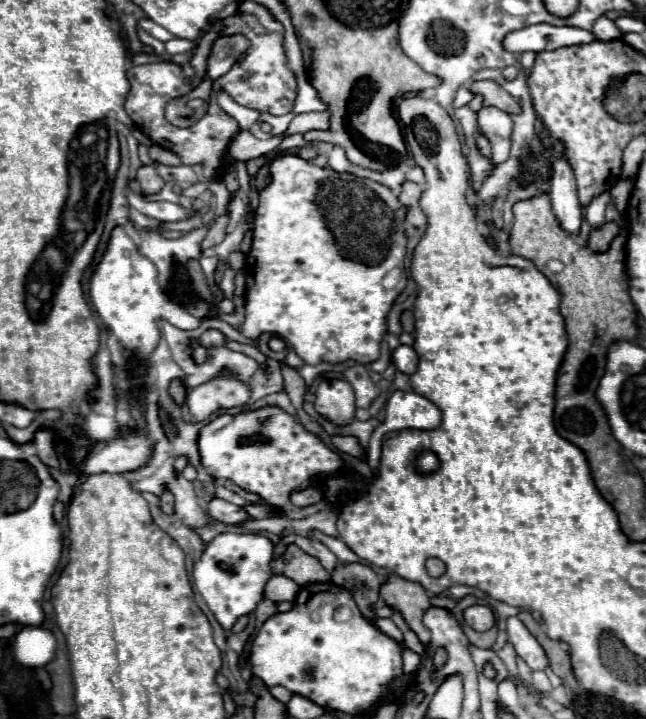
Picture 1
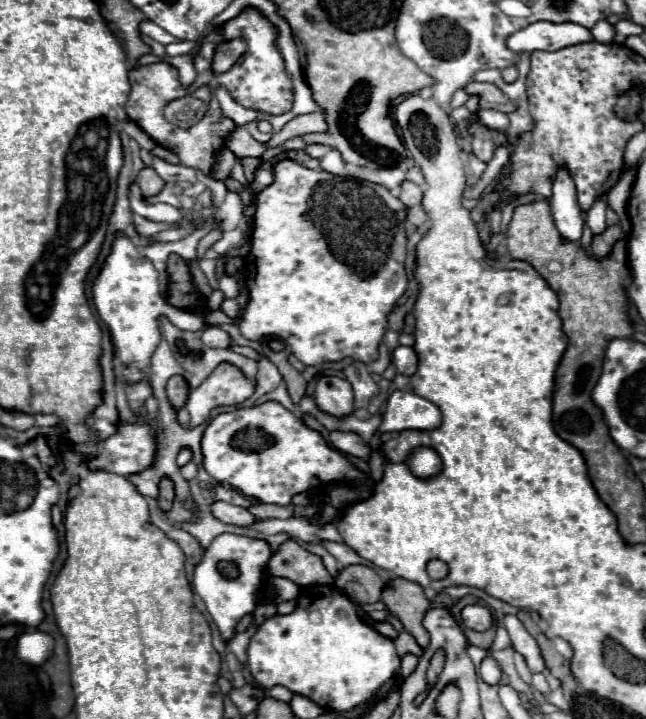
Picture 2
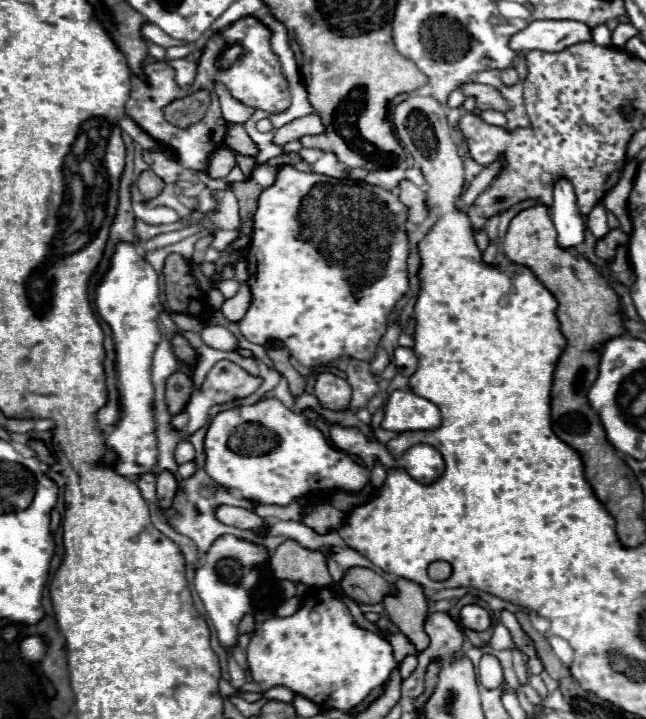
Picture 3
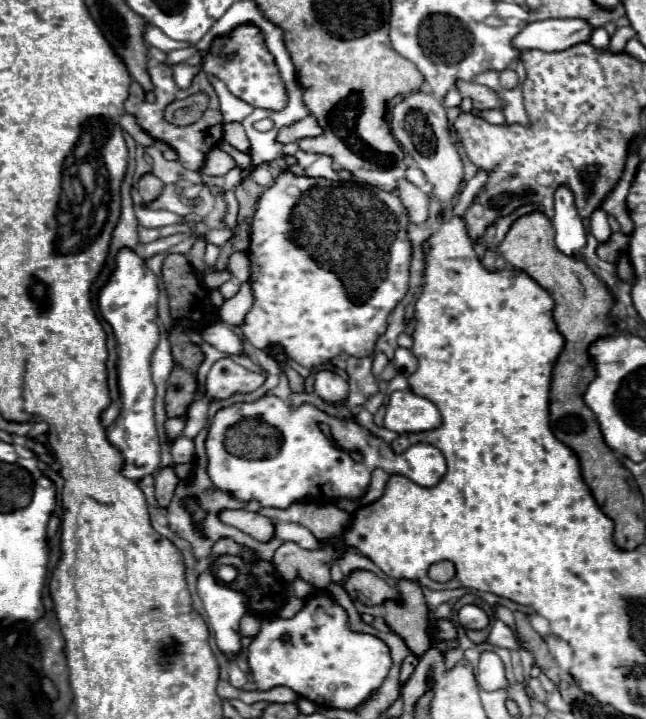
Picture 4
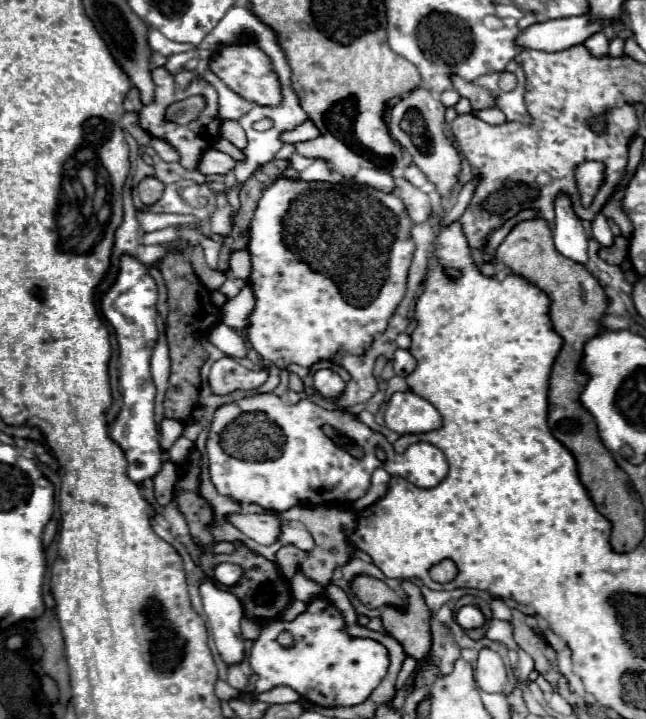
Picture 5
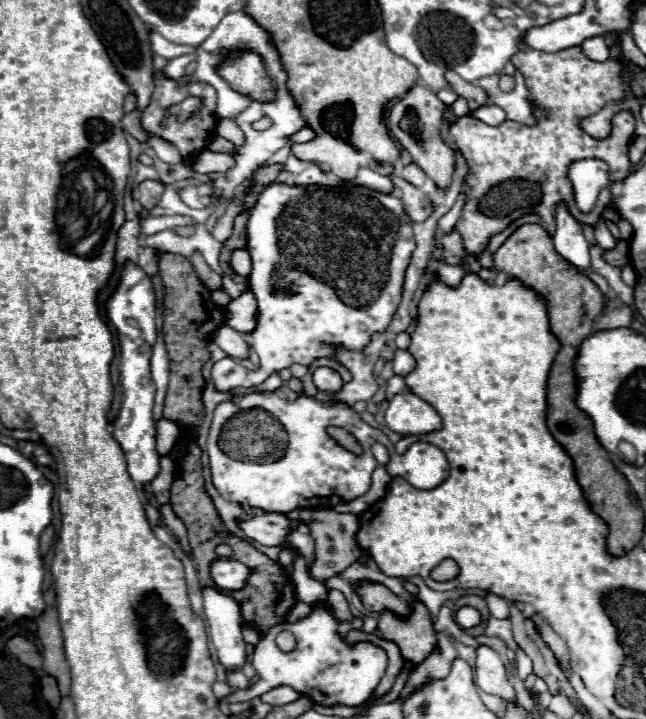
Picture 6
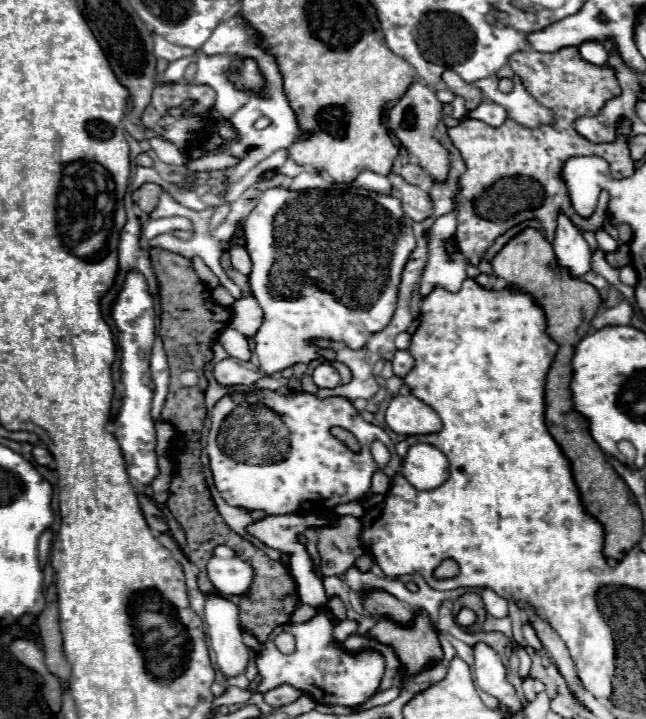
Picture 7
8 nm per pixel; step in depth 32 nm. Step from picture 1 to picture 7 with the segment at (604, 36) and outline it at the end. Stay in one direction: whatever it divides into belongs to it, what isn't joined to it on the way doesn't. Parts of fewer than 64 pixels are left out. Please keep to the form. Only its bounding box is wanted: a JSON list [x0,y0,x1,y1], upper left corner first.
[578,42,608,66]

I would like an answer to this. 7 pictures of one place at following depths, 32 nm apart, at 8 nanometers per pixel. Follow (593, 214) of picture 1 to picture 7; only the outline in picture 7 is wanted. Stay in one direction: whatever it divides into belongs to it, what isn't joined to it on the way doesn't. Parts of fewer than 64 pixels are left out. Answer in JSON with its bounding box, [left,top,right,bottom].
[596,230,618,254]

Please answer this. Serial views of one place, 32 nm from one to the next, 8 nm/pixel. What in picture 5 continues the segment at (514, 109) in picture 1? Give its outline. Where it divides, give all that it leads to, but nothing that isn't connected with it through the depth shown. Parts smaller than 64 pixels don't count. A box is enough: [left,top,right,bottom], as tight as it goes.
[452,76,494,110]

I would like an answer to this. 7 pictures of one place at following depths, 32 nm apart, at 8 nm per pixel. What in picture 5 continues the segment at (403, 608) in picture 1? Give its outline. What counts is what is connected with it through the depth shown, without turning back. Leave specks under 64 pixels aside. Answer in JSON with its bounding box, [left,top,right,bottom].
[382,580,432,662]

